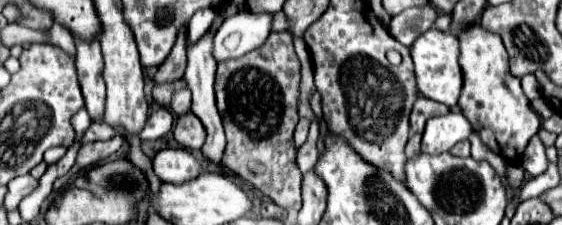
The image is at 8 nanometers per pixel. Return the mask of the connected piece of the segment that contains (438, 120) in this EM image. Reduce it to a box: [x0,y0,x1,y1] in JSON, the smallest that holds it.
[422,113,472,153]

